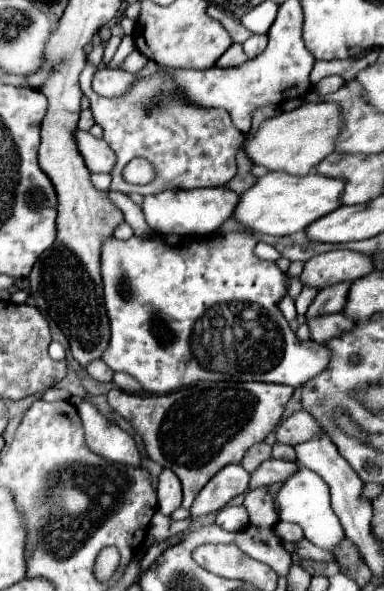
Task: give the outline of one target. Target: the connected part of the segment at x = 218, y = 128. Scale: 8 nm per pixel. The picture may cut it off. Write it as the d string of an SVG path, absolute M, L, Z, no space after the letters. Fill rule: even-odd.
M87 61L81 73L81 91L91 101L95 123L103 127L103 139L117 155L117 163L111 171L111 189L153 195L167 189L217 187L229 183L235 177L235 155L245 135L233 125L225 109L199 109L187 105L187 101L183 101L183 97L175 91L173 83L159 73L135 83L125 97L107 99L91 89L93 73L95 67ZM133 157L143 157L153 165L155 179L151 183L131 185L121 177L123 167Z

